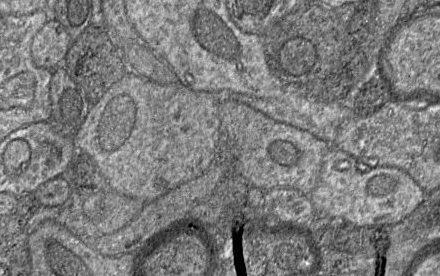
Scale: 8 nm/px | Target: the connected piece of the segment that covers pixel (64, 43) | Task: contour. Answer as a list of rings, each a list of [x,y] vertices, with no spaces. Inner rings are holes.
[[[56,19],[49,20],[35,34],[31,44],[34,64],[53,71],[64,64],[72,39]]]

